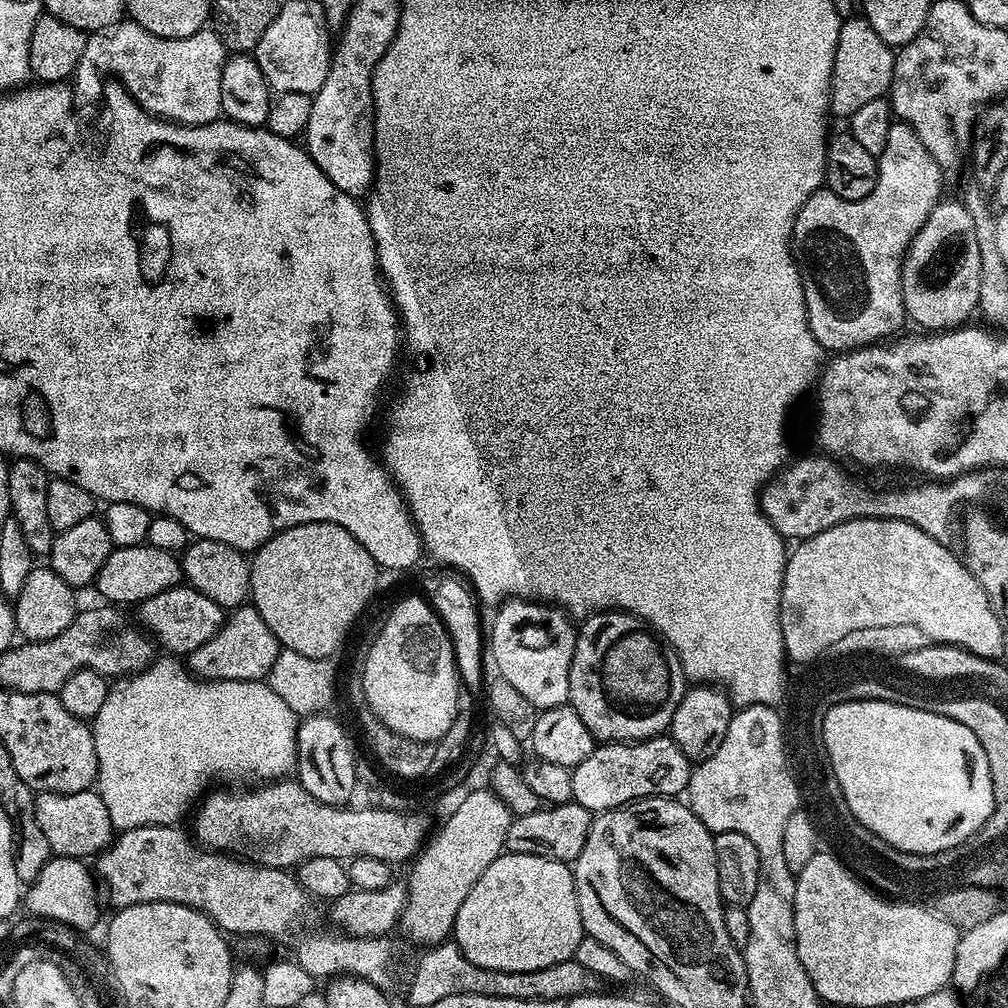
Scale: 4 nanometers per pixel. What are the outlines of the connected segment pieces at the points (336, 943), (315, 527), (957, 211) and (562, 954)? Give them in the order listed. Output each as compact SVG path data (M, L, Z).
M171 824L123 829L94 860L95 875L103 891L104 888L108 891L108 900L113 904L113 909L119 910L131 904L146 902L174 902L182 906L190 906L206 914L225 934L237 932L240 938L277 936L280 940L293 939L292 948L296 951L294 953L296 963L314 978L320 978L320 976L335 978L347 974L368 980L378 988L389 987L388 983L396 976L396 952L392 949L391 939L378 936L350 936L340 930L304 932L300 919L304 916L304 907L310 902L310 896L296 881L291 871L250 864L235 856L209 850L197 843L189 833L188 836L180 826Z
M306 522L282 530L257 548L250 560L250 604L262 614L266 626L278 638L281 649L289 648L308 658L324 659L335 657L335 652L344 644L348 631L364 612L364 607L376 592L378 566L374 558L342 526L334 522Z
M944 198L934 206L930 218L926 218L904 255L900 277L904 310L907 319L920 327L917 329L946 332L971 321L968 319L972 312L974 316L980 306L978 286L982 286L982 254L974 234L974 218L963 202Z
M505 851L497 860L490 862L490 866L486 866L486 874L482 874L482 878L474 882L474 890L466 894L466 902L462 902L452 927L454 942L462 954L474 962L474 966L515 972L542 970L546 966L558 966L558 962L571 960L574 950L578 950L578 942L582 942L585 934L571 867L562 860L510 851Z

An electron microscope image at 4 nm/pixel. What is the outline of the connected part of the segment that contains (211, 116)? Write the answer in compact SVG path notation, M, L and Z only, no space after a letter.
M125 18L118 24L91 33L86 42L84 60L94 67L109 72L109 77L115 78L120 85L142 106L150 115L162 120L170 120L174 124L209 124L221 119L222 113L222 70L226 59L224 43L205 26L199 32L190 34L190 38L158 38L150 34L138 22Z

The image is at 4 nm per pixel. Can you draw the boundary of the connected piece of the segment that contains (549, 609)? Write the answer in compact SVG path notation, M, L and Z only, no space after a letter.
M515 598L504 601L495 612L496 617L492 620L492 660L500 671L497 672L499 679L510 682L510 686L514 686L514 690L519 690L530 701L530 706L538 710L567 704L570 694L570 662L574 658L578 631L573 617L563 608Z

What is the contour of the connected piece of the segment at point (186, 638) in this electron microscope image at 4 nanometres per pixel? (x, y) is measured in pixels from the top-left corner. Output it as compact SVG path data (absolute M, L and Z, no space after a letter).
M187 586L162 590L162 594L146 598L138 605L138 612L140 612L139 623L151 633L155 643L163 651L164 648L168 651L165 653L175 654L180 658L186 658L191 652L198 650L202 642L210 642L210 638L218 634L226 619L226 609L218 606L218 602L206 598L206 594Z

